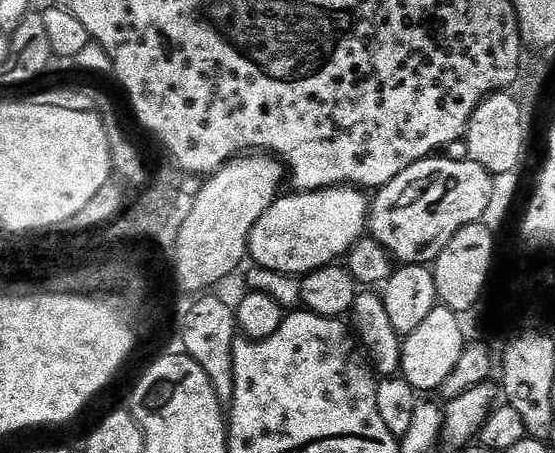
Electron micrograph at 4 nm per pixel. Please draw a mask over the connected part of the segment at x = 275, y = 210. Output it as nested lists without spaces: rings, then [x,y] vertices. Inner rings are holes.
[[[328,187],[324,191],[299,191],[297,193],[289,193],[290,195],[283,194],[281,197],[275,199],[274,204],[264,213],[264,217],[260,217],[260,221],[256,221],[256,225],[252,229],[250,234],[250,242],[248,244],[248,255],[252,260],[255,259],[257,266],[264,271],[275,271],[281,275],[293,275],[295,277],[301,277],[309,273],[309,271],[315,271],[321,267],[329,267],[337,264],[339,260],[345,257],[352,249],[352,245],[356,245],[358,239],[363,238],[368,231],[368,216],[370,213],[371,200],[368,198],[365,190],[356,187]]]

